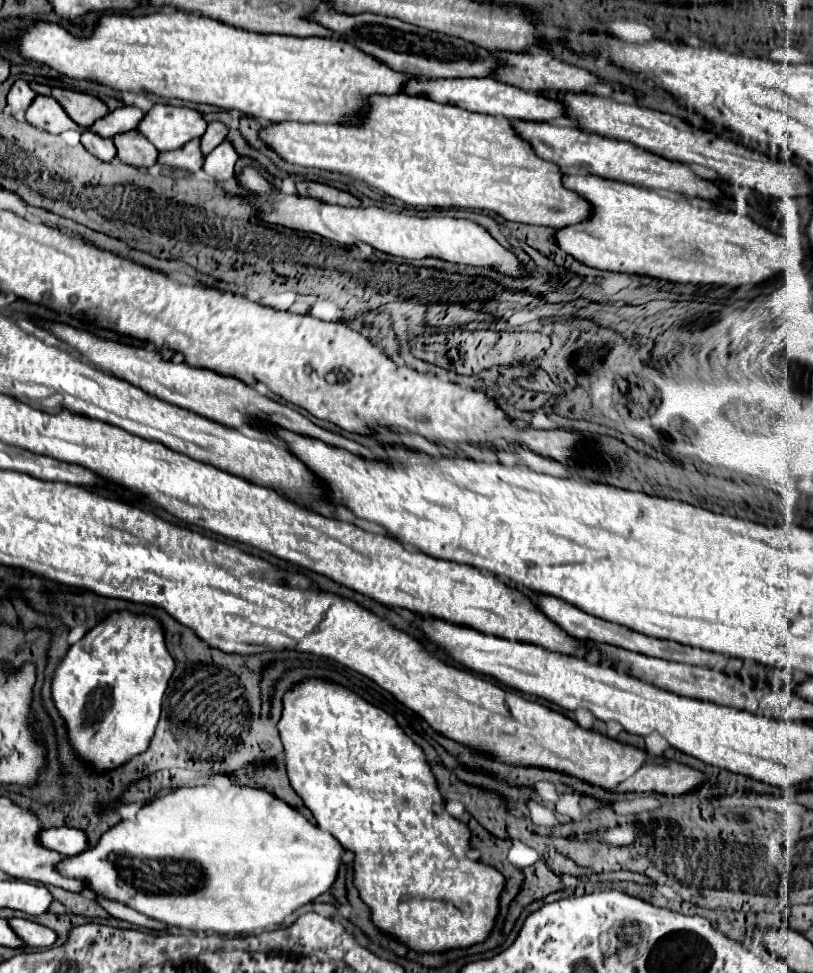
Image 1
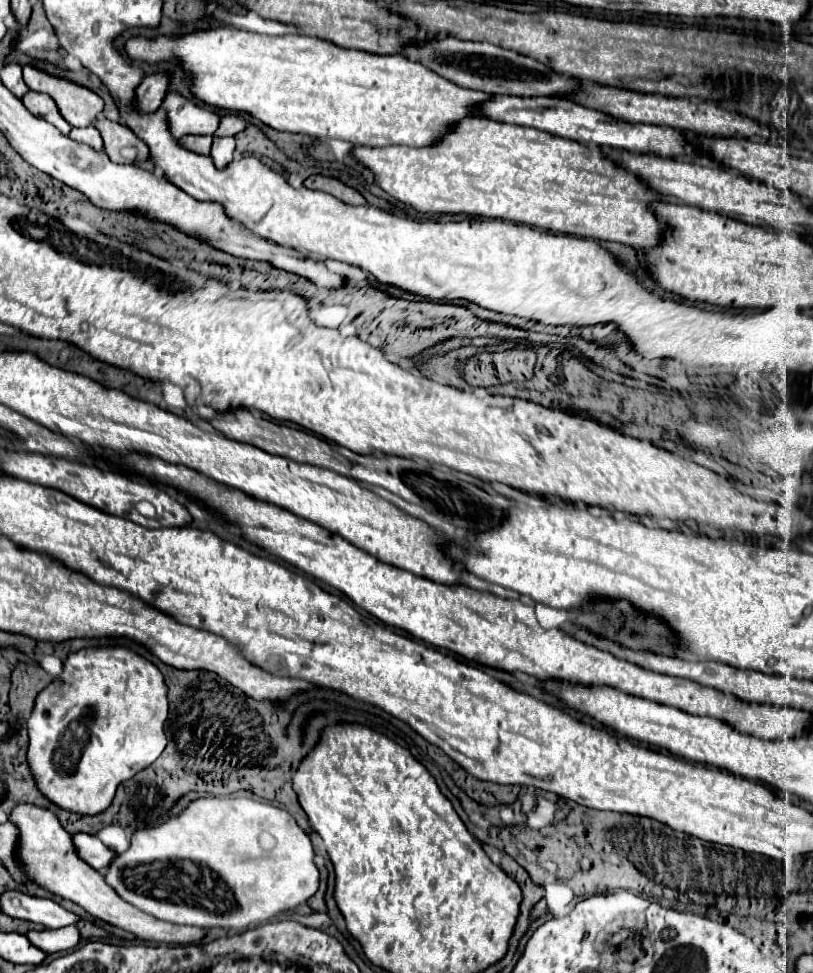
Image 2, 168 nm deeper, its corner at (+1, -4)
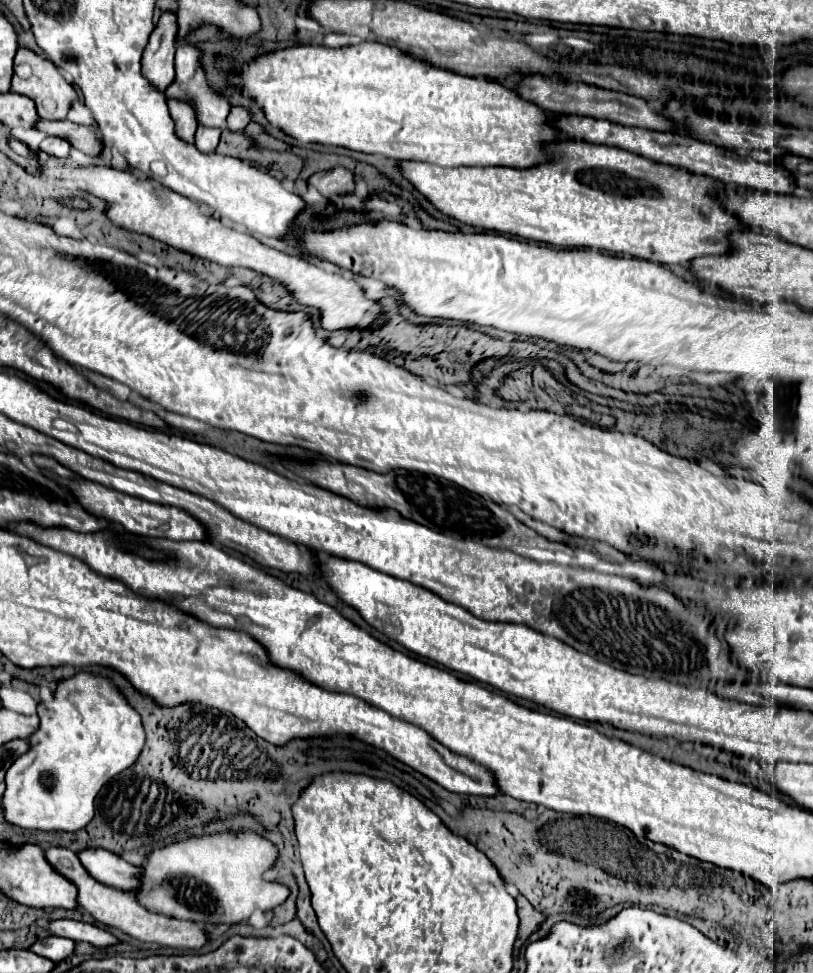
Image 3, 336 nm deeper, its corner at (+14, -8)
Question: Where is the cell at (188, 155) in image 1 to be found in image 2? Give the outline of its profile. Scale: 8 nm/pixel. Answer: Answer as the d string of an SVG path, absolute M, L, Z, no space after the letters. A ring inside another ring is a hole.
M183 136L179 140L179 144L191 152L199 152L201 156L209 156L209 150L211 150L211 142L213 138L209 136Z

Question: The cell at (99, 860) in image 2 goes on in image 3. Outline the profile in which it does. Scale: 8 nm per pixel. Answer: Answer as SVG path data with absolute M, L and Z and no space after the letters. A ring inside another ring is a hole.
M88 848L88 850L82 850L78 858L98 882L108 884L112 888L120 888L124 892L140 890L142 868L128 864L118 854L104 848Z

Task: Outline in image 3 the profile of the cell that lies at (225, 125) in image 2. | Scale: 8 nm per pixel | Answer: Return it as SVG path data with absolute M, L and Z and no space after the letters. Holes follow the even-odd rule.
M244 106L232 108L232 112L230 112L228 120L226 120L230 130L244 130L248 126L248 122L250 122L250 110L244 108Z

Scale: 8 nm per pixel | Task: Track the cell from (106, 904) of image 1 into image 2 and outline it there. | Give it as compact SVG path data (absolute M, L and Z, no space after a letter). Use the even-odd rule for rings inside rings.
M17 804L11 810L9 820L19 828L21 842L17 842L17 848L19 848L17 864L21 864L21 870L25 872L25 876L31 884L35 884L35 886L39 886L51 894L57 894L65 900L71 900L71 902L79 904L81 908L85 908L91 916L105 920L117 928L123 928L123 930L135 934L137 938L143 938L143 940L167 942L167 944L193 944L205 936L203 928L177 926L177 924L161 922L161 920L141 912L133 904L125 902L105 882L103 872L97 872L95 868L85 864L77 856L73 842L71 842L71 834L65 832L65 828L59 824L57 816L51 810L47 810L43 806L35 806L35 804Z

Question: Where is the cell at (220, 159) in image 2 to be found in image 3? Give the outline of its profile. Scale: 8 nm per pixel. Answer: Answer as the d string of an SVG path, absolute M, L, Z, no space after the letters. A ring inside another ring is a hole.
M198 124L196 142L194 142L194 144L196 144L196 148L198 148L200 152L214 152L216 146L218 146L220 134L222 134L220 128L208 128L208 126Z

